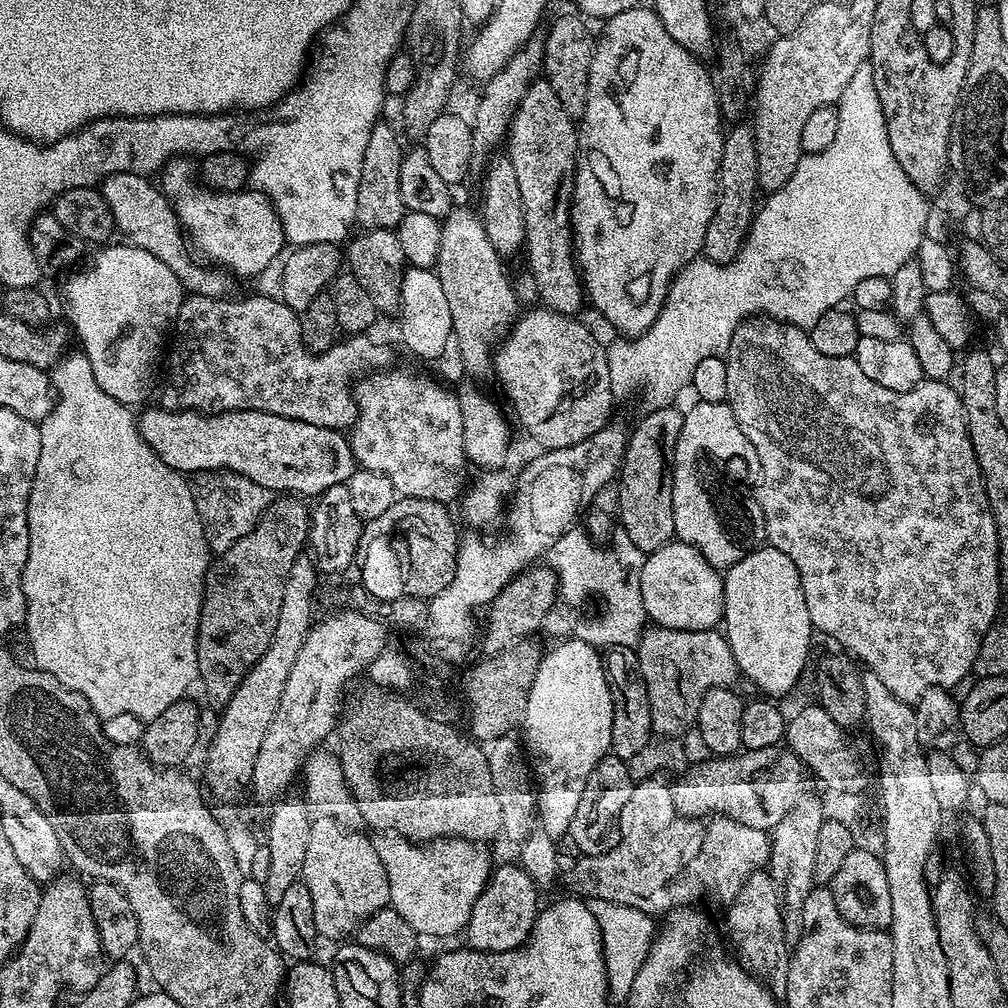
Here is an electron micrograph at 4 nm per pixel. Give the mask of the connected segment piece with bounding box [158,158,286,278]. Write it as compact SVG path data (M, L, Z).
M188 158L169 159L158 176L164 197L172 204L191 247L195 251L197 248L205 256L205 261L223 266L236 278L256 276L266 271L276 259L277 263L285 251L286 241L282 222L271 200L255 190L217 192L202 186L192 164Z

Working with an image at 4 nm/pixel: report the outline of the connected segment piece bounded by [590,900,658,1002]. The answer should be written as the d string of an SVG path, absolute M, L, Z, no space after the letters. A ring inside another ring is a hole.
M592 900L590 907L604 943L609 997L613 1001L623 1002L627 1000L630 986L634 986L634 978L638 978L638 970L642 970L642 962L646 962L648 952L652 949L658 931L657 921L634 906L622 906L609 900Z

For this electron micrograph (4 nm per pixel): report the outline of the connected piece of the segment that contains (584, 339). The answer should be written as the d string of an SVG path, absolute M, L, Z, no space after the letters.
M543 306L527 309L499 341L491 367L500 379L520 424L537 440L541 449L569 448L602 430L613 419L614 397L605 345L576 316L564 316Z

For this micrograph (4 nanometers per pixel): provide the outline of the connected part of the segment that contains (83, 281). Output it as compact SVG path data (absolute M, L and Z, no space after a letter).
M119 243L104 246L109 248L76 270L81 272L71 273L73 276L64 284L64 308L75 339L77 336L84 347L82 355L90 362L97 386L110 398L137 406L145 403L156 371L161 371L166 337L175 325L186 289L166 262L132 244Z

